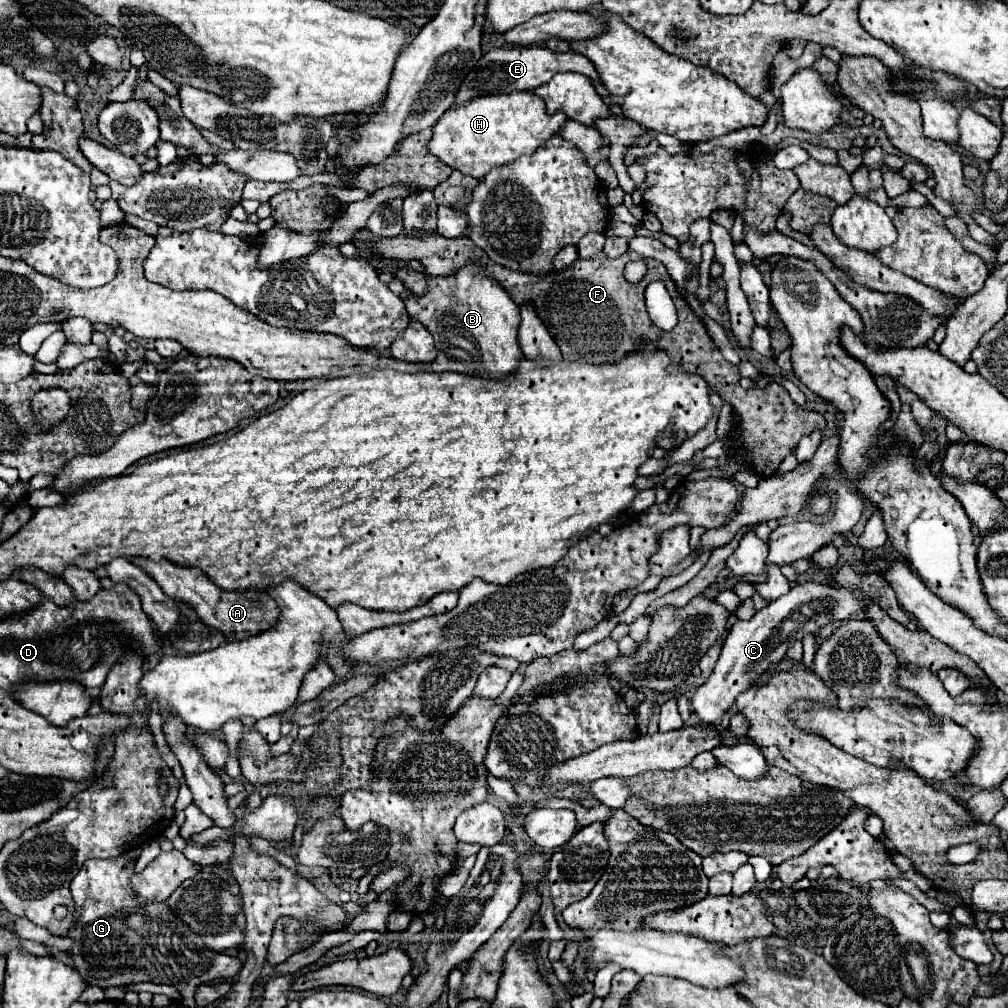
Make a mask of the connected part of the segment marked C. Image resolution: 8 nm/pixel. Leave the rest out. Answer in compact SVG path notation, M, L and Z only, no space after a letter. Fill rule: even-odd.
M799 583L787 595L757 611L749 621L739 619L727 635L713 673L693 693L691 707L695 715L707 725L719 725L723 713L735 705L735 697L749 689L749 685L753 685L753 681L763 675L769 665L785 659L787 647L795 639L803 639L803 635L815 633L827 623L847 621L849 617L865 619L865 601L855 597L849 589L831 583Z

